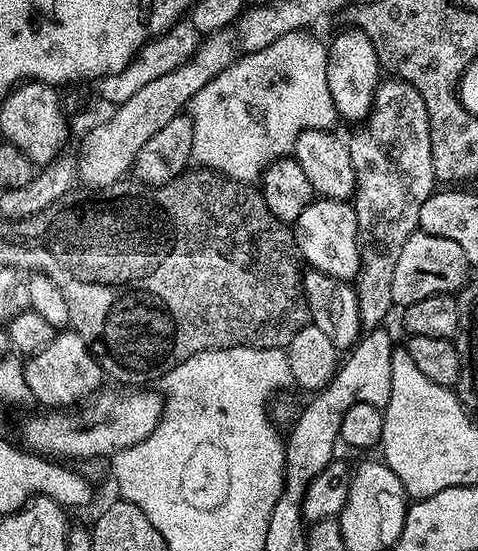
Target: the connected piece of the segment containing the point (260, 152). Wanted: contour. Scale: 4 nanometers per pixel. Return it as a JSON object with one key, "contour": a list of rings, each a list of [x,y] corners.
{"contour":[[[307,31],[291,32],[282,38],[278,38],[270,46],[266,46],[262,50],[258,50],[249,56],[241,56],[235,60],[226,70],[222,70],[222,74],[218,74],[206,86],[202,86],[202,90],[198,90],[193,98],[186,105],[186,115],[192,121],[192,146],[190,151],[191,159],[196,159],[201,169],[210,172],[219,172],[222,176],[229,176],[231,180],[241,182],[256,182],[261,179],[264,169],[268,165],[275,163],[287,157],[293,151],[295,140],[303,131],[314,129],[331,129],[332,123],[337,123],[336,107],[330,98],[330,90],[326,82],[326,66],[328,65],[328,50],[322,43],[319,44]]]}

